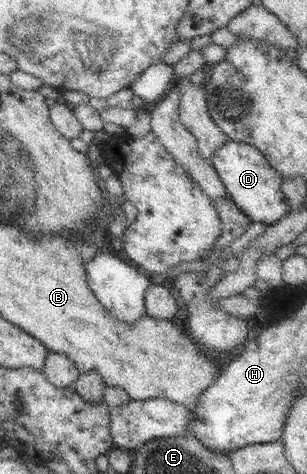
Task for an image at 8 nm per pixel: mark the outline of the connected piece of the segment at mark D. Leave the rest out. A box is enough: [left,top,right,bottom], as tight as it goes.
[211,139,290,226]

